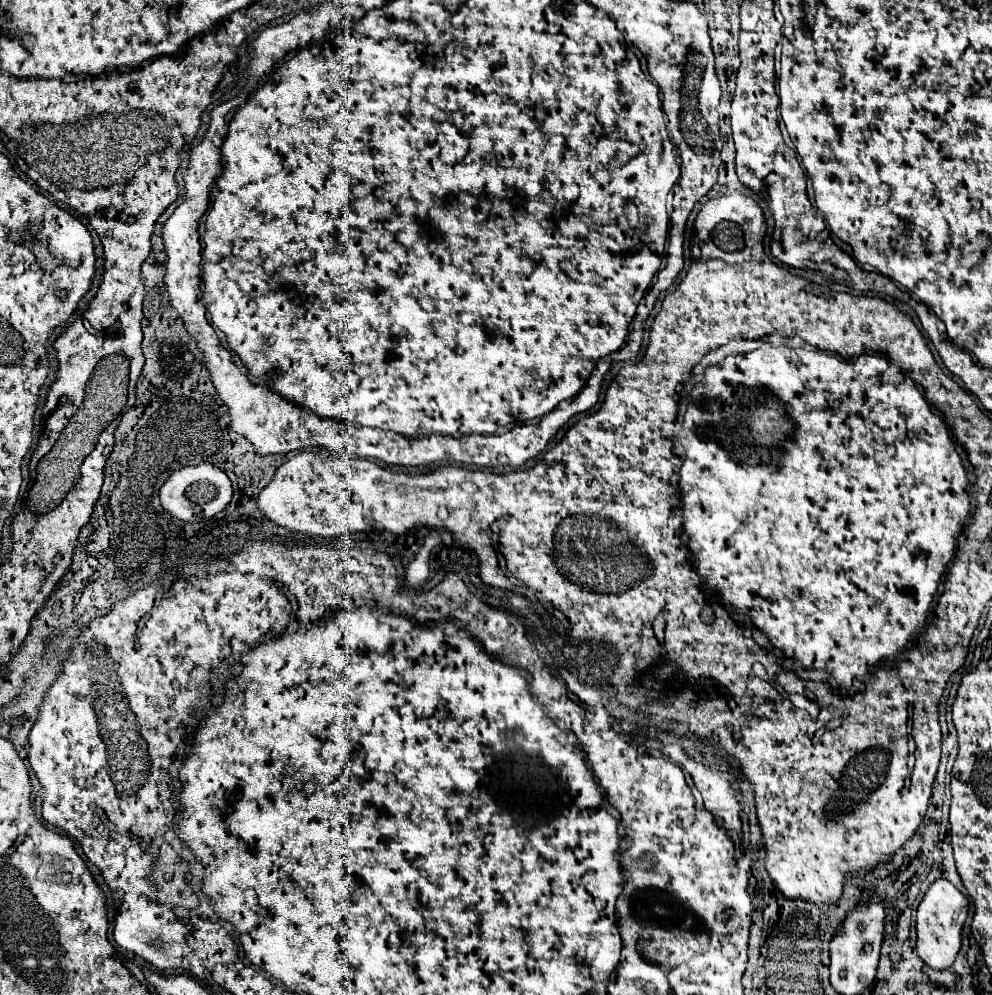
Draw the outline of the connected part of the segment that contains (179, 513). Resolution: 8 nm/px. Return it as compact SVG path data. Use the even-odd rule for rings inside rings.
M201 463L197 467L183 467L179 471L175 471L165 485L159 491L161 497L161 505L177 519L181 521L203 521L203 519L211 519L213 515L217 515L219 511L223 511L227 507L227 503L231 501L233 489L229 485L227 475L209 463Z

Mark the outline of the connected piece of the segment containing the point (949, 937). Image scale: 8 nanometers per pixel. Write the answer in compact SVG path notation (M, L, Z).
M937 879L917 909L917 953L933 969L947 969L953 965L961 949L961 929L969 913L967 897L947 879Z

